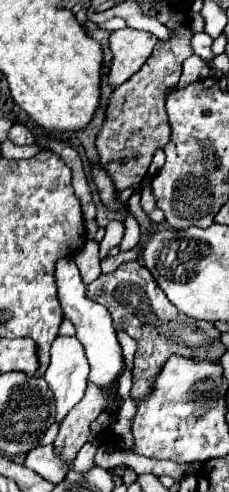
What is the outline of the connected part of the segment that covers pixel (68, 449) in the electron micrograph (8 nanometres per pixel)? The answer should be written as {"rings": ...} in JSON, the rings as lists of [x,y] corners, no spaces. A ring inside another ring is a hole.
{"rings":[[[89,383],[85,397],[69,411],[65,421],[59,427],[59,435],[53,441],[55,453],[65,461],[73,463],[77,457],[77,451],[87,443],[89,437],[89,425],[97,415],[103,411],[107,399],[99,387]]]}

